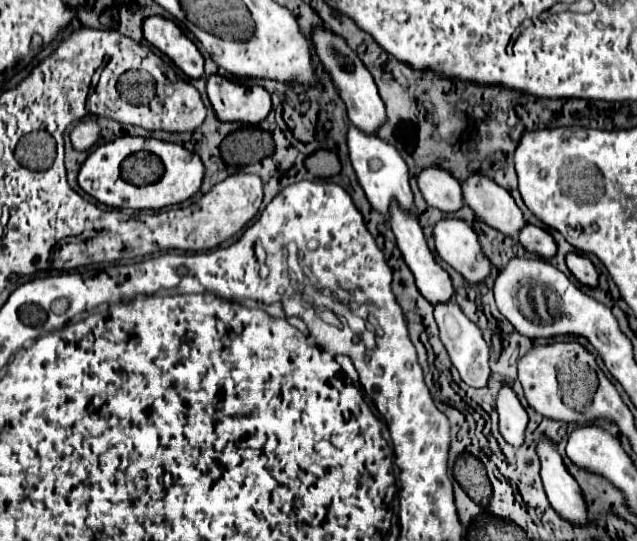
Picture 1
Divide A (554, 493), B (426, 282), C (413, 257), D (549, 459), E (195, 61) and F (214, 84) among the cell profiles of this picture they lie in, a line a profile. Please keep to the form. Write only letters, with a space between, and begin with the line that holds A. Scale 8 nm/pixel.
A D
B C
E
F

